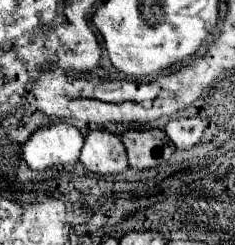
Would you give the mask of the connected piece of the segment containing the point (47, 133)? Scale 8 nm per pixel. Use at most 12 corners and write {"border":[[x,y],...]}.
{"border":[[61,121],[23,147],[33,171],[75,165],[81,131]]}

